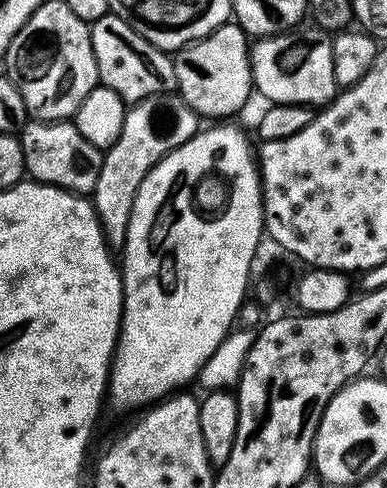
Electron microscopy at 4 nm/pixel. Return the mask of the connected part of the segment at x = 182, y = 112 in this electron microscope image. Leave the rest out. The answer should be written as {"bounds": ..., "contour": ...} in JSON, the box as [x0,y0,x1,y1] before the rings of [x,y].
{"bounds":[91,95,199,250],"contour":[[[159,95],[134,103],[125,113],[121,134],[105,153],[97,188],[91,195],[95,212],[102,225],[107,244],[113,250],[122,249],[127,238],[133,200],[145,176],[169,151],[176,150],[199,132],[198,115],[184,104],[178,95]]]}

